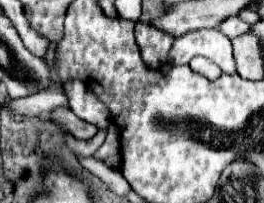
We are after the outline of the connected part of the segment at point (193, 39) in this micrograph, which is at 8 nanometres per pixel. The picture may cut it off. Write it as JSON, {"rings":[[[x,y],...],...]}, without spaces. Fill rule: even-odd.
{"rings":[[[202,30],[180,36],[170,50],[170,64],[188,64],[194,56],[206,56],[216,62],[222,72],[236,74],[232,42],[218,30]]]}

